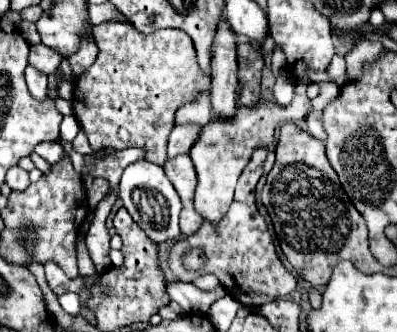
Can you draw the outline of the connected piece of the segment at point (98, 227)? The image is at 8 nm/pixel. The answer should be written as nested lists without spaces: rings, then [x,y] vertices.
[[[113,189],[95,209],[95,219],[85,235],[85,243],[87,243],[87,249],[89,249],[89,255],[95,263],[95,269],[97,273],[103,273],[103,269],[111,267],[111,261],[107,257],[109,253],[109,233],[107,233],[107,227],[105,227],[105,219],[107,215],[111,213],[111,207],[115,205],[117,201],[117,189]]]

